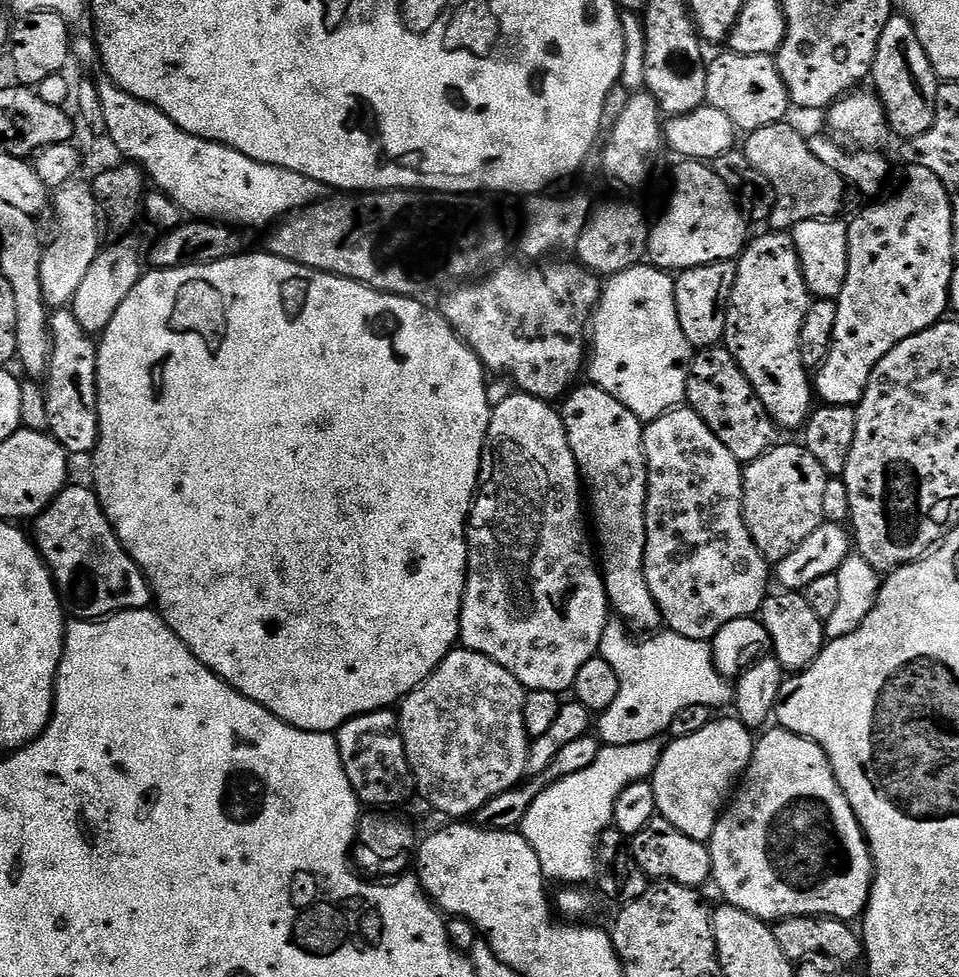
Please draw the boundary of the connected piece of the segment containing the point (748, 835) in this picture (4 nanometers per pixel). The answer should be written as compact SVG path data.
M772 726L763 733L764 736L755 741L752 749L752 760L744 771L742 783L735 793L734 799L720 814L720 820L708 849L712 855L712 880L720 887L723 899L729 904L738 906L740 910L746 910L748 914L754 914L760 920L775 922L785 920L791 916L832 916L835 920L852 922L852 919L863 917L865 908L868 907L868 895L872 889L872 850L868 846L868 839L864 836L862 826L842 790L842 786L836 780L834 770L830 766L827 754L807 735L799 732L787 732L782 726Z

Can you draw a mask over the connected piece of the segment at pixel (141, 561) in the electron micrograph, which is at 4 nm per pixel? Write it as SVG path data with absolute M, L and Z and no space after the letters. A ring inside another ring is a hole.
M264 250L254 253L253 256L248 255L231 256L213 264L184 264L180 268L145 271L134 290L130 290L126 302L118 306L110 326L99 337L96 353L100 437L96 443L96 451L91 457L92 476L96 479L94 491L106 518L112 523L120 545L127 550L128 556L148 579L158 615L168 623L170 630L174 630L174 634L178 634L178 638L182 638L182 642L186 642L194 658L198 658L198 662L202 662L234 690L258 702L258 706L270 710L291 728L307 732L335 733L336 729L341 728L350 718L379 708L399 705L405 696L428 680L432 671L448 657L453 648L457 647L460 639L460 611L464 601L464 587L468 581L468 518L480 482L480 460L484 457L484 443L492 421L493 405L488 404L488 388L484 385L484 365L474 354L474 350L457 336L443 315L437 309L435 312L434 309L427 308L422 302L423 299L379 292L370 286L359 284L356 280L347 280L329 272L319 272L317 268L307 268L283 260Z

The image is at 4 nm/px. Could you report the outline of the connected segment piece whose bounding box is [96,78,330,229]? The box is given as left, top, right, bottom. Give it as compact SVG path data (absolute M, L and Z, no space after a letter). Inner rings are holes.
M101 79L96 89L102 98L102 118L106 118L111 147L113 144L125 156L125 161L143 169L147 179L151 183L153 180L156 183L153 185L165 192L175 207L177 204L182 211L189 212L189 217L223 222L241 229L267 229L281 218L309 208L329 195L325 184L306 178L306 174L294 174L294 170L246 158L246 154L230 146L203 140L182 130L166 118L162 110L134 98L134 94L122 90L113 80Z

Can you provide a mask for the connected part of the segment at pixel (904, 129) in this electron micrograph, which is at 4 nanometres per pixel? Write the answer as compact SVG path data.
M902 14L892 15L882 30L882 38L878 38L870 84L884 104L889 129L895 135L897 132L900 138L913 140L934 126L940 84L930 58L926 58L926 50L922 50L922 42L918 42L914 26Z

